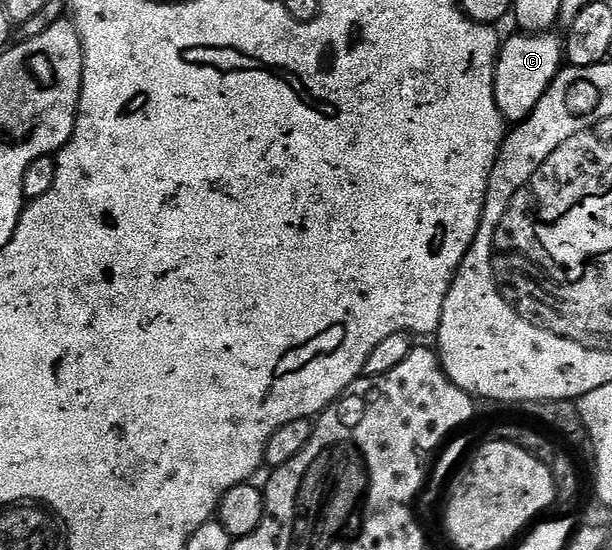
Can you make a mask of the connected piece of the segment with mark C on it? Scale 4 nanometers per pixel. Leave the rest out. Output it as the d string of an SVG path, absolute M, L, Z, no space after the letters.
M552 31L536 34L516 34L502 43L497 54L497 69L493 93L501 111L501 117L516 126L527 119L535 110L539 98L551 86L551 82L563 67L563 40Z

